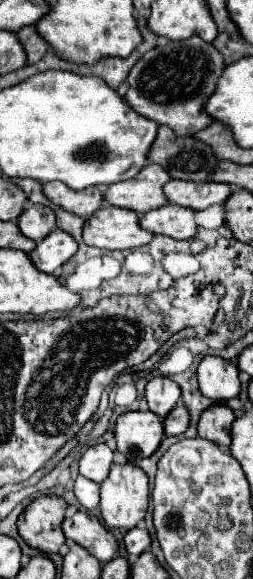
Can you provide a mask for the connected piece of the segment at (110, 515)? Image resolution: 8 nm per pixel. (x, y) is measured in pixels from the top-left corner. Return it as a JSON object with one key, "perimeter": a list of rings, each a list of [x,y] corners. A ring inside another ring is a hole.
{"perimeter":[[[114,464],[108,478],[100,486],[100,514],[108,528],[134,528],[138,526],[148,510],[148,476],[134,464]]]}

